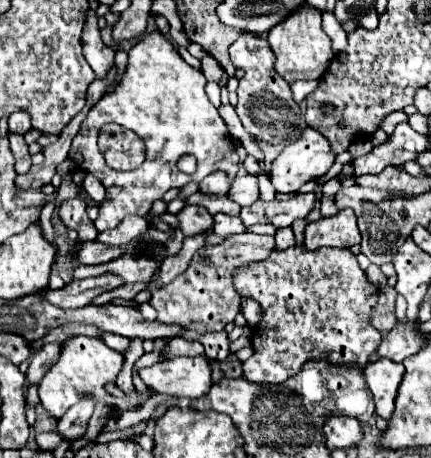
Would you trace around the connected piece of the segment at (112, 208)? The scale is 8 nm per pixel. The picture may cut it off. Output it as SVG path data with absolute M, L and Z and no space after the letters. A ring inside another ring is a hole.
M146 34L130 52L128 66L114 92L108 92L88 112L80 132L72 140L68 158L76 162L82 172L96 176L106 188L106 198L100 202L100 214L94 220L96 230L104 232L116 228L124 216L144 216L156 200L160 200L170 188L182 188L188 182L200 182L204 176L216 170L224 170L234 176L240 168L236 146L228 138L228 128L218 110L210 104L206 92L206 76L188 66L178 50L160 34ZM106 122L118 122L134 130L146 142L146 160L132 172L116 172L104 164L98 154L98 132ZM182 154L192 154L198 160L194 176L182 174L176 162Z

